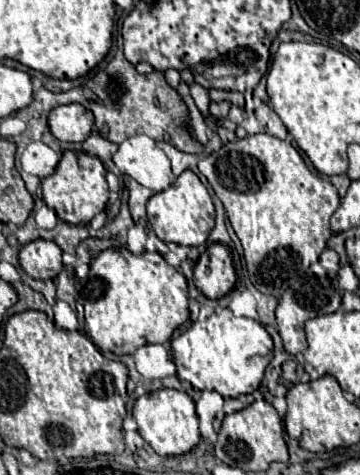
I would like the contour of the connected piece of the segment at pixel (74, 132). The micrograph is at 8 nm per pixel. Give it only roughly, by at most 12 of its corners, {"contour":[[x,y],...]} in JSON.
{"contour":[[81,104],[49,112],[49,128],[61,142],[83,142],[93,114]]}

